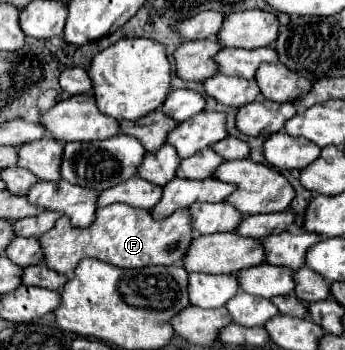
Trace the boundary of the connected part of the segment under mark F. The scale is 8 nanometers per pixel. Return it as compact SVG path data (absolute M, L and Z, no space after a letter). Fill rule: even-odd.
M112 204L96 210L96 220L88 228L70 226L68 218L56 220L56 226L38 238L44 250L44 264L58 274L72 274L82 258L96 258L100 262L118 268L144 268L154 264L176 264L182 260L192 240L192 226L188 210L176 210L176 214L154 220L148 210L130 208L126 204Z

